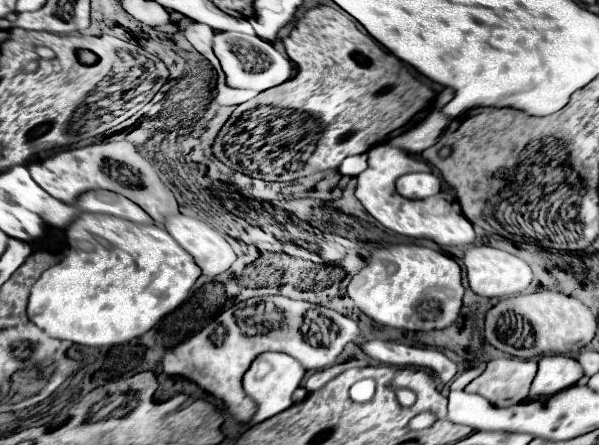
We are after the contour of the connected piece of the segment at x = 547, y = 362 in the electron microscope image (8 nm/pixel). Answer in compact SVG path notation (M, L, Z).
M545 355L539 359L539 371L531 383L531 399L555 395L573 387L583 377L583 367L567 355Z

